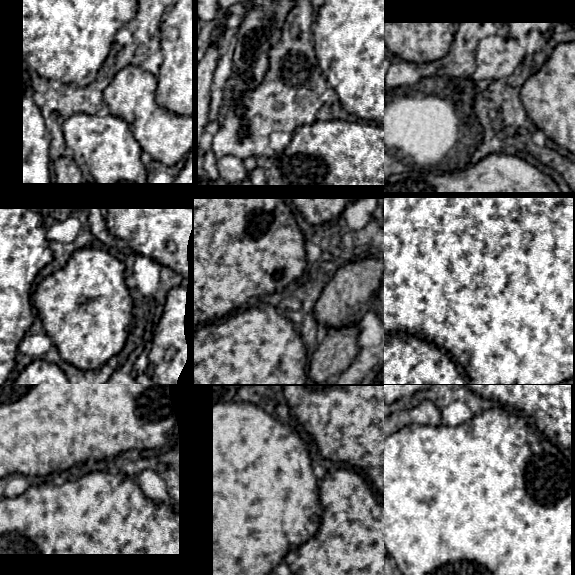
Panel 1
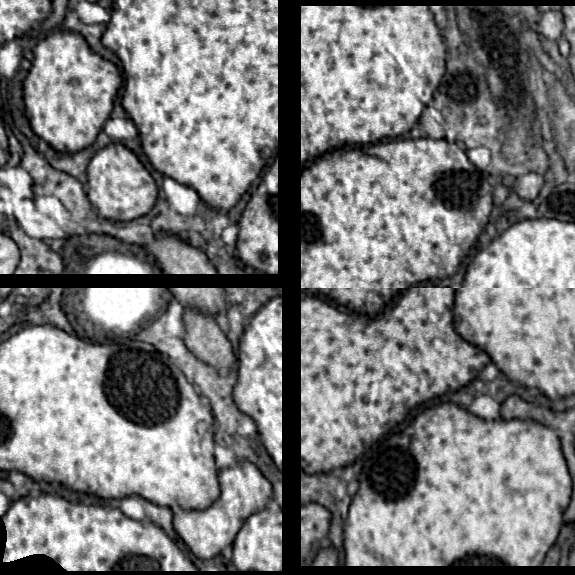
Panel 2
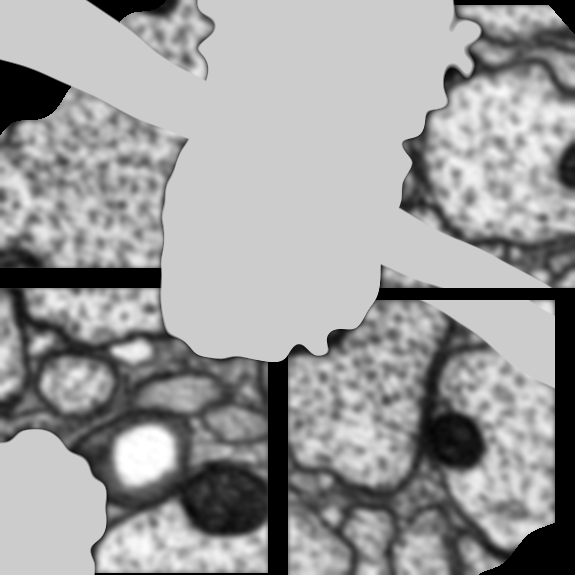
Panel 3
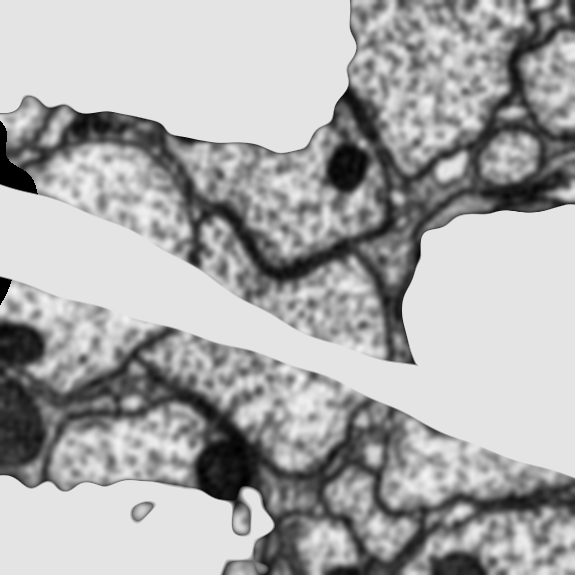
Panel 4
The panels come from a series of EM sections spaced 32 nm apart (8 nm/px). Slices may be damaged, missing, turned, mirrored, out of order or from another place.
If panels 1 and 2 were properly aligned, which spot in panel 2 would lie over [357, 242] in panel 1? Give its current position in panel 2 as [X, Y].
[184, 225]

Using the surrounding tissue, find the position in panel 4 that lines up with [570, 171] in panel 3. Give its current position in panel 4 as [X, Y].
[31, 341]

